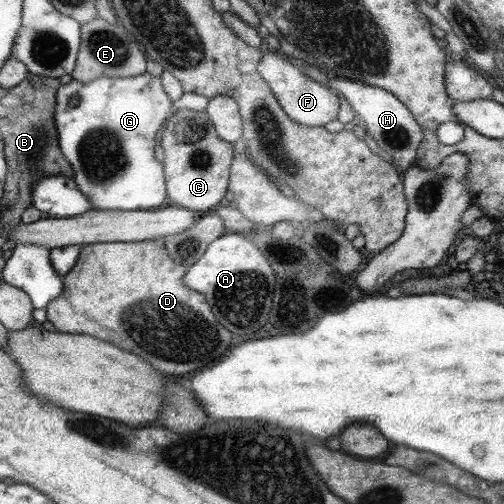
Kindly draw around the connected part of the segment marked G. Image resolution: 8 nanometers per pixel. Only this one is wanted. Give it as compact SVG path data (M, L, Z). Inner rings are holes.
M149 73L139 74L137 76L127 77L127 78L111 78L108 76L100 76L99 78L91 79L90 81L82 83L77 79L71 79L68 83L64 85L59 85L59 88L55 93L55 104L53 116L53 127L55 127L57 133L58 147L63 155L63 158L71 165L74 175L72 176L77 188L86 194L89 199L92 208L97 208L97 210L122 210L122 211L132 211L132 210L149 210L156 209L166 197L166 188L164 185L164 174L162 169L162 163L157 162L153 158L153 146L155 146L155 134L157 130L163 127L165 120L167 119L168 108L170 107L170 100L164 93L160 83L160 77L154 77ZM97 130L103 130L105 134L103 136L109 136L109 144L99 140L101 134Z

